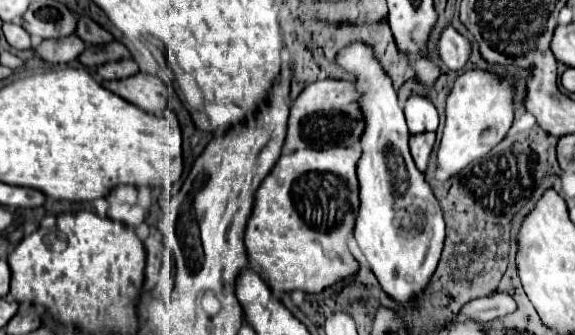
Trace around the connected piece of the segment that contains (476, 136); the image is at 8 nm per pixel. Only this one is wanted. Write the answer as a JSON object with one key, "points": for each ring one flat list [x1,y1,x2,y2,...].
{"points":[[469,70,461,74,449,96,445,108,445,128,437,148,437,168,455,176,473,160,483,158,491,148,495,148,513,122,513,94,509,80,495,80,489,72]]}

